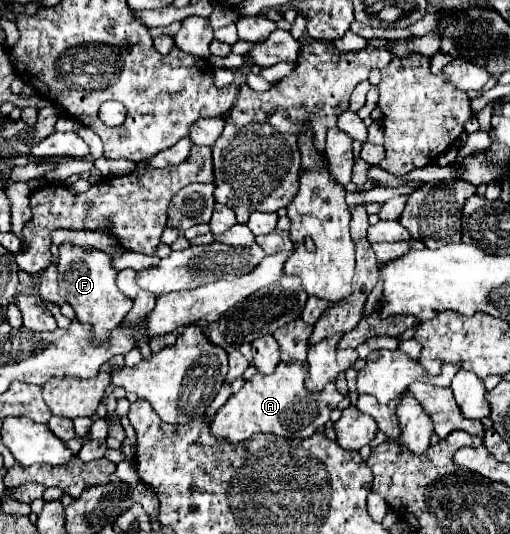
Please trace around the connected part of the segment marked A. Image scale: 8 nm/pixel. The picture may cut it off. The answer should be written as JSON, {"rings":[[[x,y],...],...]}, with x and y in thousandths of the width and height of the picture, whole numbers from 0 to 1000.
{"rings":[[[547,676],[543,691],[531,702],[500,699],[480,721],[457,736],[445,755],[425,770],[414,807],[425,818],[437,818],[453,830],[473,830],[496,811],[539,811],[551,818],[606,818],[622,803],[633,803],[645,788],[645,773],[661,766],[673,740],[661,732],[657,717],[637,721],[625,743],[610,740],[598,728],[602,684],[598,676]]]}

